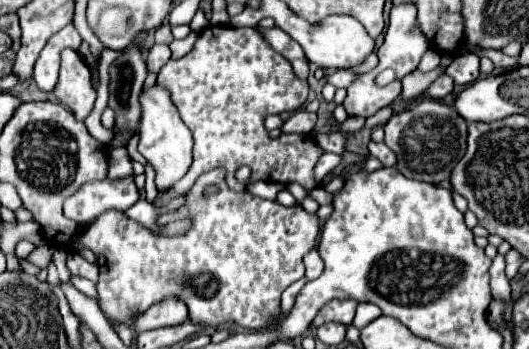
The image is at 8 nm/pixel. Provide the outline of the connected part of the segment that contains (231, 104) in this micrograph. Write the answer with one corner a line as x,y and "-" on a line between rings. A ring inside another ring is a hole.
210,25
200,31
198,41
194,43
192,51
178,59
178,61
168,61
160,73
158,73
158,83
166,87
172,93
172,101
180,111
182,121
188,125
194,137
194,161
188,169
188,173
172,185
172,193
176,195
186,195
194,181
204,173
210,171
212,167
224,167
226,169
226,181
232,187
232,191
246,191
250,183
256,181
280,181
280,183
300,183
304,189
316,189
320,183
314,179
314,165
324,153
324,149
308,135
280,135
278,139
272,139
264,127
264,119
270,113
284,113
284,111
296,111
302,107
302,101
306,101
308,93
308,83
300,81
292,65
286,57
282,57
276,51
270,51
268,41
264,35
254,29
254,27
234,27
230,29
228,25
-
248,165
250,167
250,179
246,183
240,183
236,179
238,167

